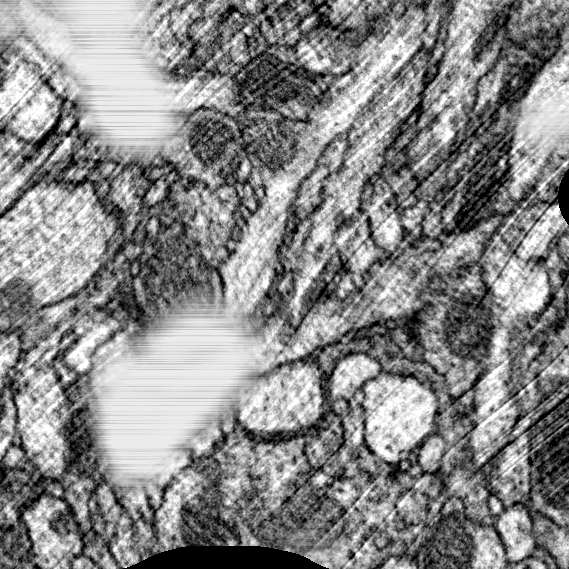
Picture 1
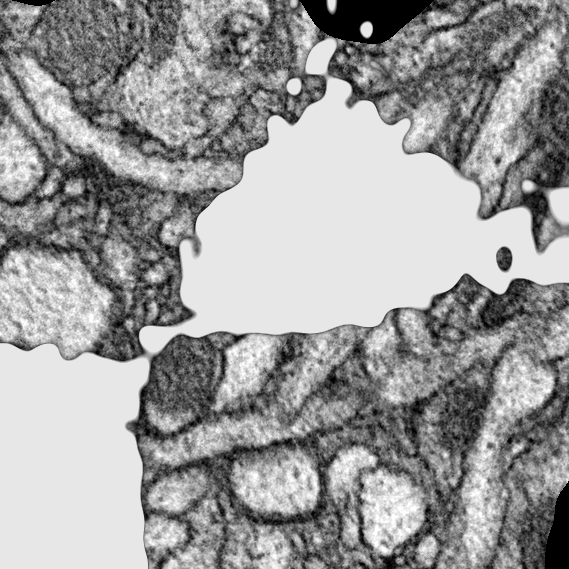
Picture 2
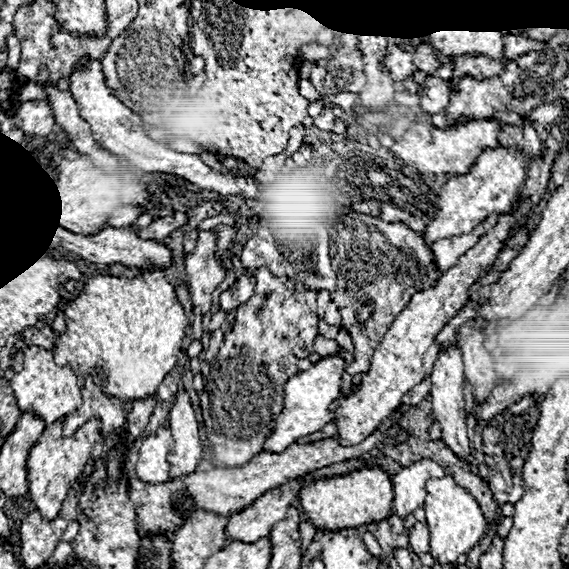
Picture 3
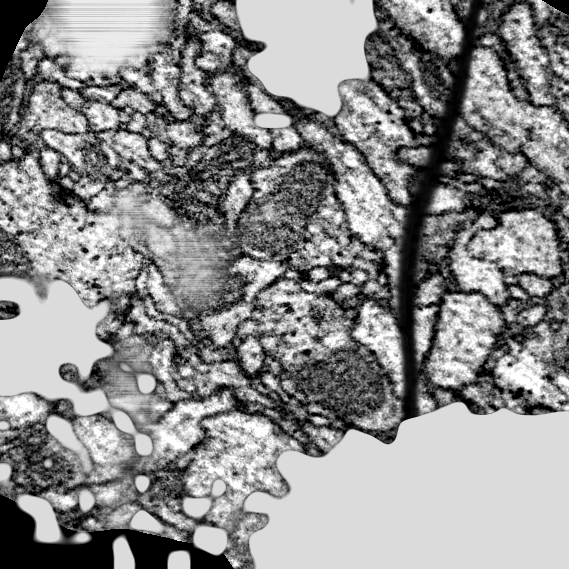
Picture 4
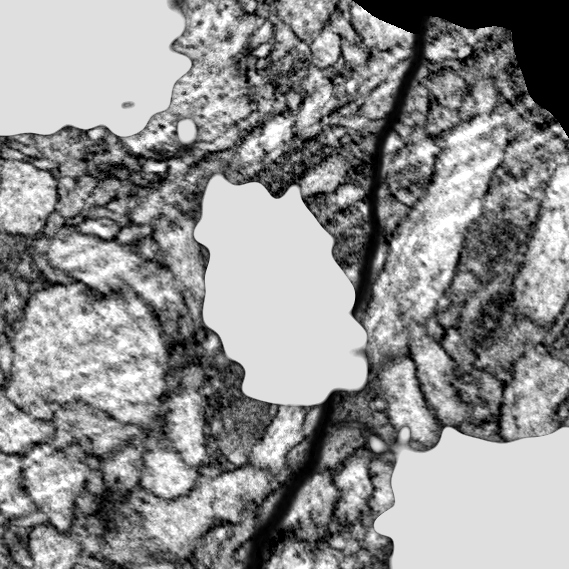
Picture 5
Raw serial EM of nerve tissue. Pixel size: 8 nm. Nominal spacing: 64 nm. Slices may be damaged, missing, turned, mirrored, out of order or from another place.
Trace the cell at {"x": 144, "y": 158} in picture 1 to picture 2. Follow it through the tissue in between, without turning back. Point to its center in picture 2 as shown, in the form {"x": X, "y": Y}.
{"x": 157, "y": 207}

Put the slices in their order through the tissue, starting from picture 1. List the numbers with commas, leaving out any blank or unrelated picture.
1, 2, 3, 4, 5

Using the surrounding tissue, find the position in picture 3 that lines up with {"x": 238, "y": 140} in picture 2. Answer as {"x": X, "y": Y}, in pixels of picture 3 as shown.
{"x": 307, "y": 159}

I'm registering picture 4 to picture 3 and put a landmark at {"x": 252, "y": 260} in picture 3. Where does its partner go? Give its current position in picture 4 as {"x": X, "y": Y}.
{"x": 226, "y": 336}

